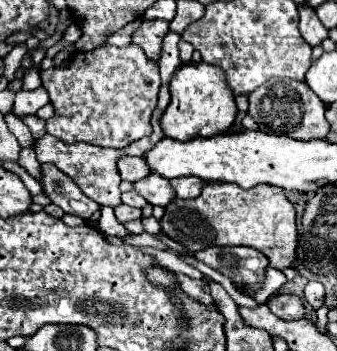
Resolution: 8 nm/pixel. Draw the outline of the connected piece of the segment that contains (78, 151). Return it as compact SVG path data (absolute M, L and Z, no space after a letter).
M168 83L162 85L160 89L160 99L158 99L158 107L154 111L154 117L152 117L152 127L154 127L154 133L150 136L142 137L138 141L134 141L132 145L124 147L124 149L108 149L108 147L96 147L96 145L90 145L90 143L64 143L52 135L44 135L40 139L34 141L34 151L36 151L36 157L38 161L44 165L44 163L52 163L54 167L58 167L62 173L66 173L78 187L82 193L86 193L92 201L100 203L100 205L108 205L108 207L116 207L120 201L120 175L118 175L118 159L122 155L131 155L142 157L146 151L150 151L164 135L162 135L162 129L158 125L158 115L160 111L164 111L164 107L170 103L170 89L168 89Z

